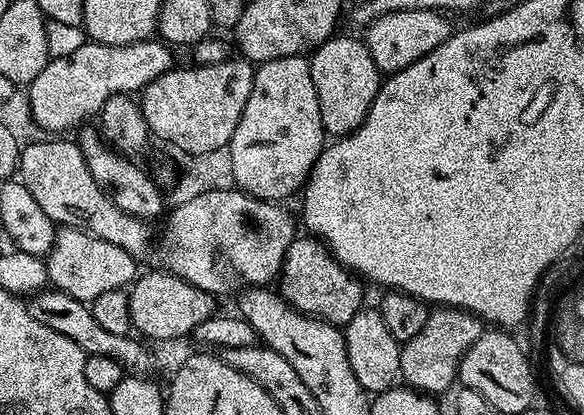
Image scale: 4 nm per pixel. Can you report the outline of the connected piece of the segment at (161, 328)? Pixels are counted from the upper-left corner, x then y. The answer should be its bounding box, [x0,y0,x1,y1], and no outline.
[128,269,216,342]

